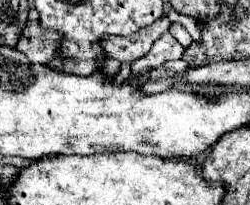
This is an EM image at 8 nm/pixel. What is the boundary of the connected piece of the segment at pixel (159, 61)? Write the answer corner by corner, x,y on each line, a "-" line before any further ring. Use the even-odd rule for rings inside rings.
165,33
153,47
151,47
151,53
139,61
133,63
133,73
139,73
139,71
147,71
147,69
155,69
155,67
161,67
163,63
167,61
175,61
175,59
181,59
183,55
183,47
173,39
171,33

